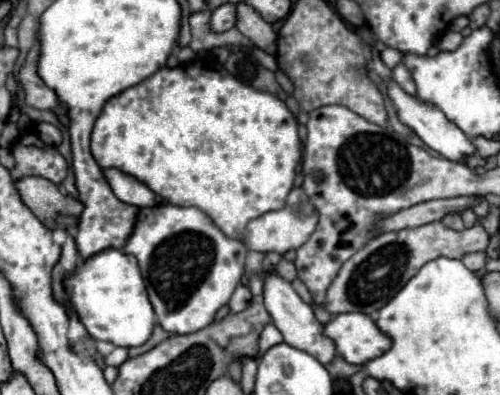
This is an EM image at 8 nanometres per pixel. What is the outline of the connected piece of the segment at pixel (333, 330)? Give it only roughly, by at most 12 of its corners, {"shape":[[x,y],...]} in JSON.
{"shape":[[340,313],[324,325],[338,353],[364,365],[392,339],[366,313]]}

